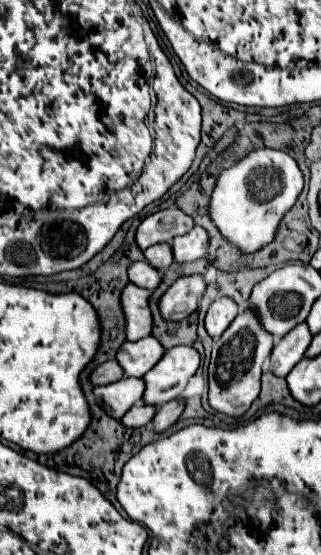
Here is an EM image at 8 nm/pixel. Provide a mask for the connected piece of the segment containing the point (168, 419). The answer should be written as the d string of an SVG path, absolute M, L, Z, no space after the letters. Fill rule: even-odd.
M169 401L169 403L161 405L155 413L155 419L151 421L153 431L163 433L181 417L181 413L183 413L183 401Z

